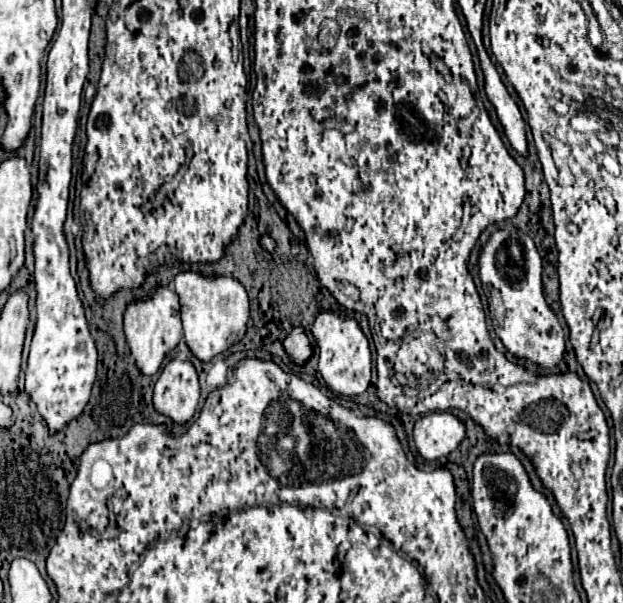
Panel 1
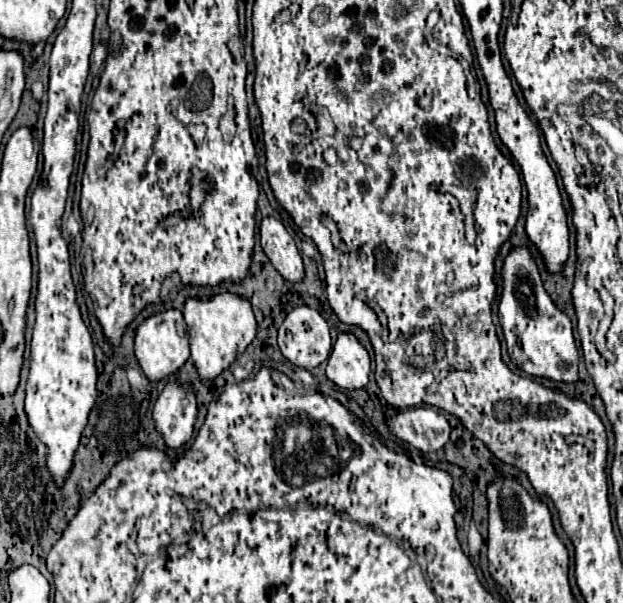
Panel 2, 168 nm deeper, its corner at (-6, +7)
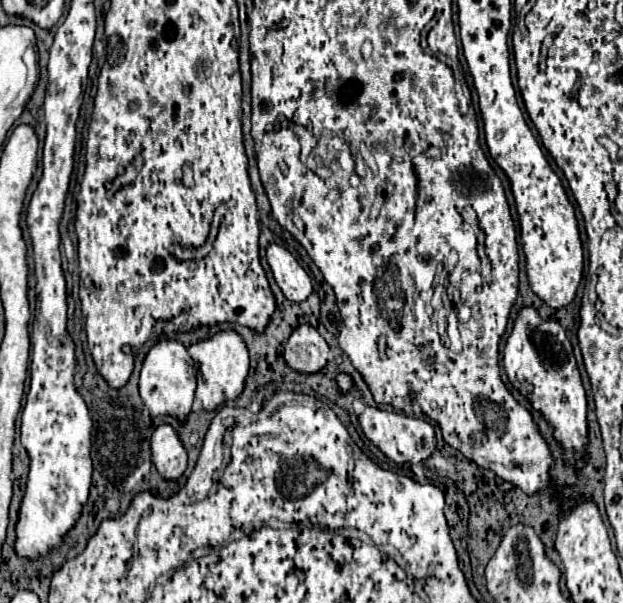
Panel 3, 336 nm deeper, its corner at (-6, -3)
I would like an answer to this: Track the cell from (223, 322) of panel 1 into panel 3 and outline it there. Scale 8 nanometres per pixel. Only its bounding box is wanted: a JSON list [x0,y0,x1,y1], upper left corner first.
[188,330,250,412]

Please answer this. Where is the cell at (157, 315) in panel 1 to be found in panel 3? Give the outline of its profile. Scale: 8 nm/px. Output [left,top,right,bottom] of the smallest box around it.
[140,340,196,422]

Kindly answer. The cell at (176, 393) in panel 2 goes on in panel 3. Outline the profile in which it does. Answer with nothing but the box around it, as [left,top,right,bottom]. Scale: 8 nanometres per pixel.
[152,426,186,480]

